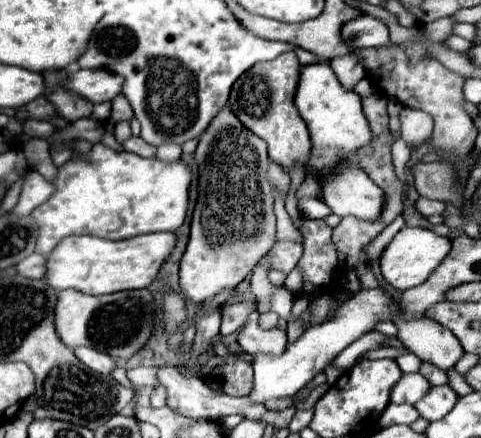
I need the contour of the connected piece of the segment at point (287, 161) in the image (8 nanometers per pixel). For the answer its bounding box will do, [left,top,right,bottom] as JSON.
[228,52,310,170]

